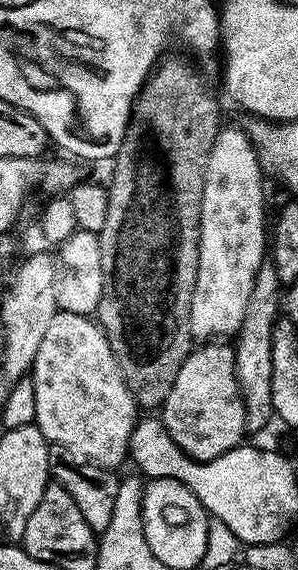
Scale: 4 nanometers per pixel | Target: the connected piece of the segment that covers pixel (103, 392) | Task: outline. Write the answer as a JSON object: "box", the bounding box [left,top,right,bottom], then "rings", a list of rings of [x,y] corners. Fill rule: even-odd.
{"box":[31,311,139,470],"rings":[[[59,311],[43,335],[39,355],[31,370],[35,389],[34,422],[45,440],[54,445],[63,445],[78,457],[101,465],[105,469],[116,470],[117,465],[126,463],[129,454],[129,440],[133,427],[139,420],[139,406],[133,400],[133,392],[127,387],[119,363],[100,331],[85,333],[89,329],[90,318],[72,311]]]}

